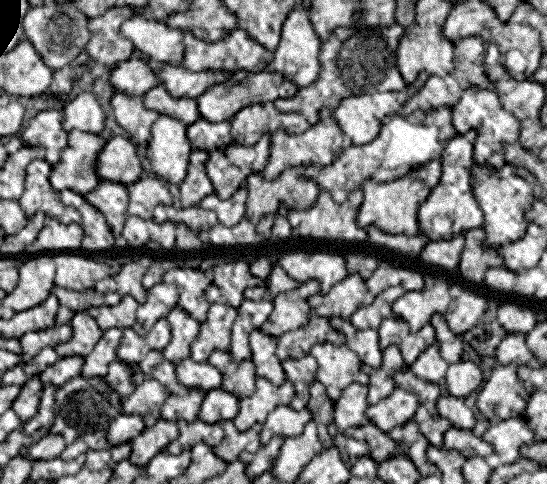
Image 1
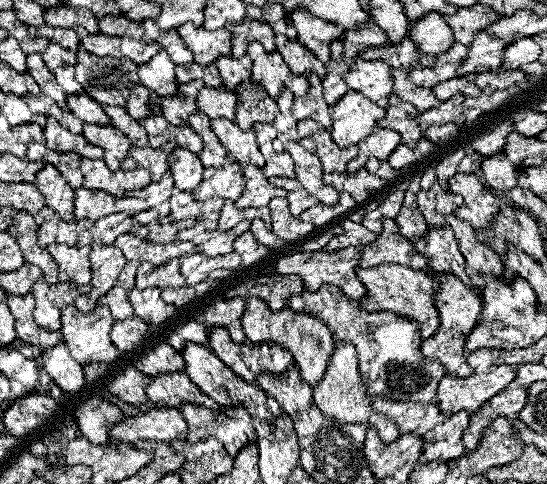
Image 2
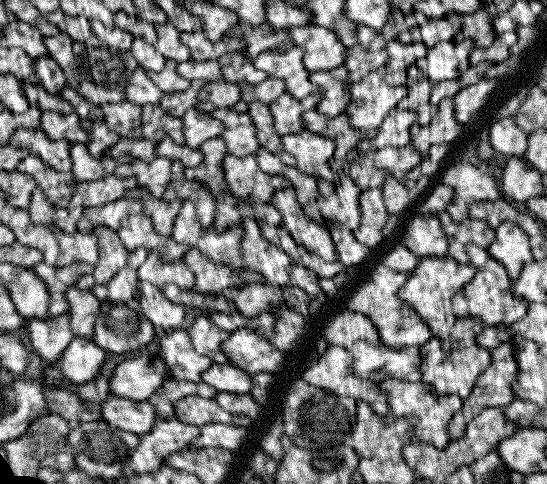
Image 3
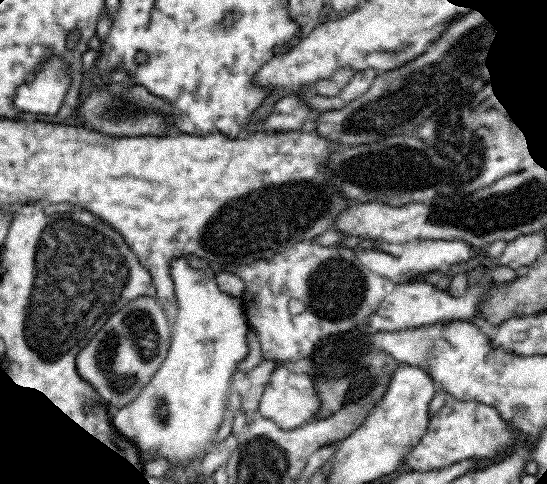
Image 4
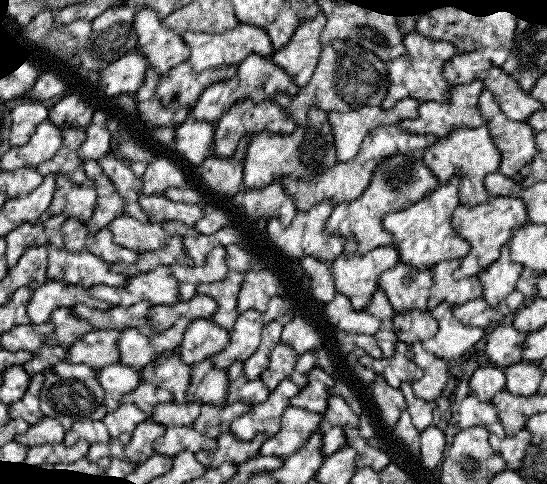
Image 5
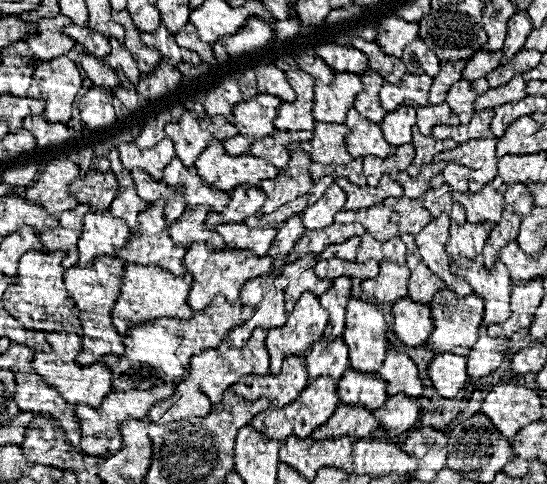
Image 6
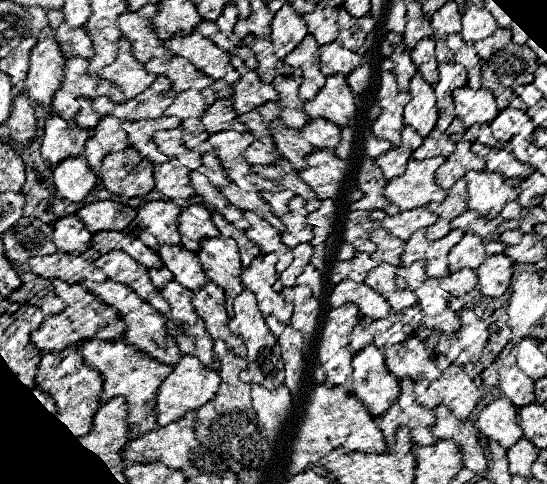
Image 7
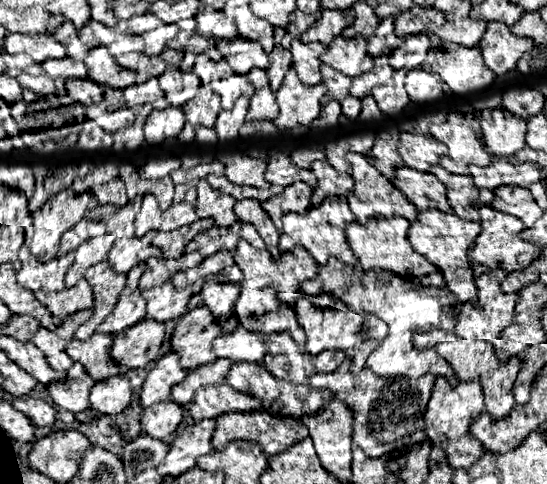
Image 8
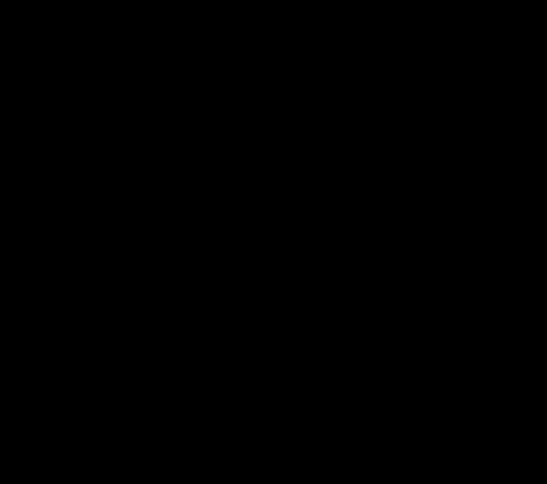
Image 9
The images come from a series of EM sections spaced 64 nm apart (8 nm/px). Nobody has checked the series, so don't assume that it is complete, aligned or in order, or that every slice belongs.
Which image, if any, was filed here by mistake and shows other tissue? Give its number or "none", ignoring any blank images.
4

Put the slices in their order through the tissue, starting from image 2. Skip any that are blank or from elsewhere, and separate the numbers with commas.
2, 6, 1, 8, 7, 3, 5

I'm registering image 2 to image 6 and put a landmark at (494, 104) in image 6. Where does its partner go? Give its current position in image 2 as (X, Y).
(78, 150)

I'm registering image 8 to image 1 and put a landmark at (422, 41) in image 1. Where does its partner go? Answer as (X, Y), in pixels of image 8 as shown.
(454, 425)

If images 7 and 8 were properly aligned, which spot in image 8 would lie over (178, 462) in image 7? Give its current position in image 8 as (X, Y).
(387, 481)

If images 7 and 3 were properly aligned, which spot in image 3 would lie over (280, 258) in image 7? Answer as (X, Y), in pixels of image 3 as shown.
(296, 303)

